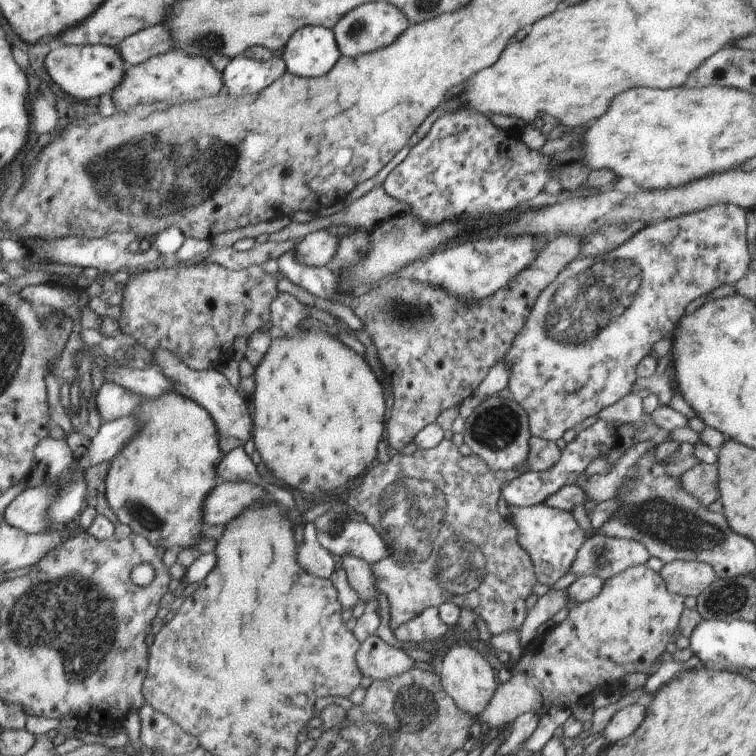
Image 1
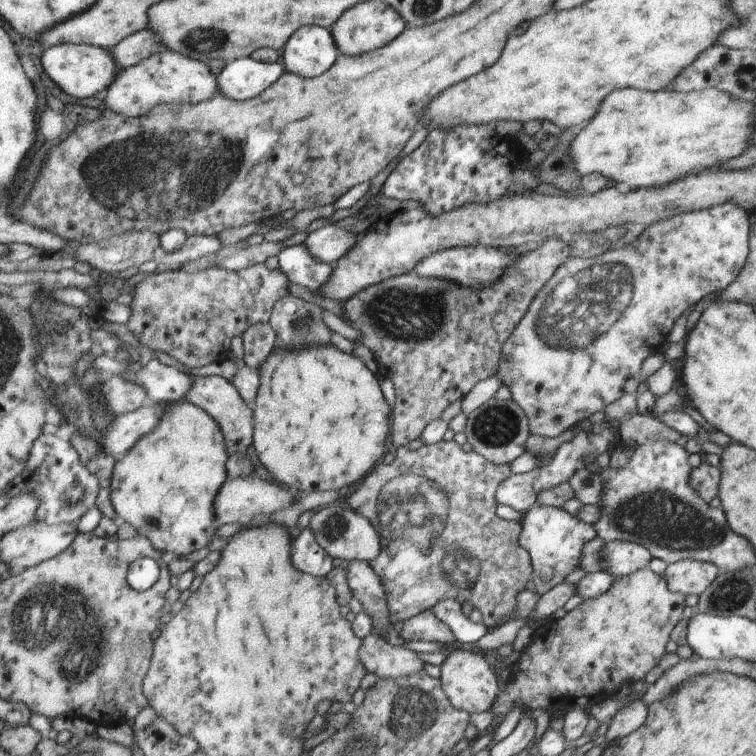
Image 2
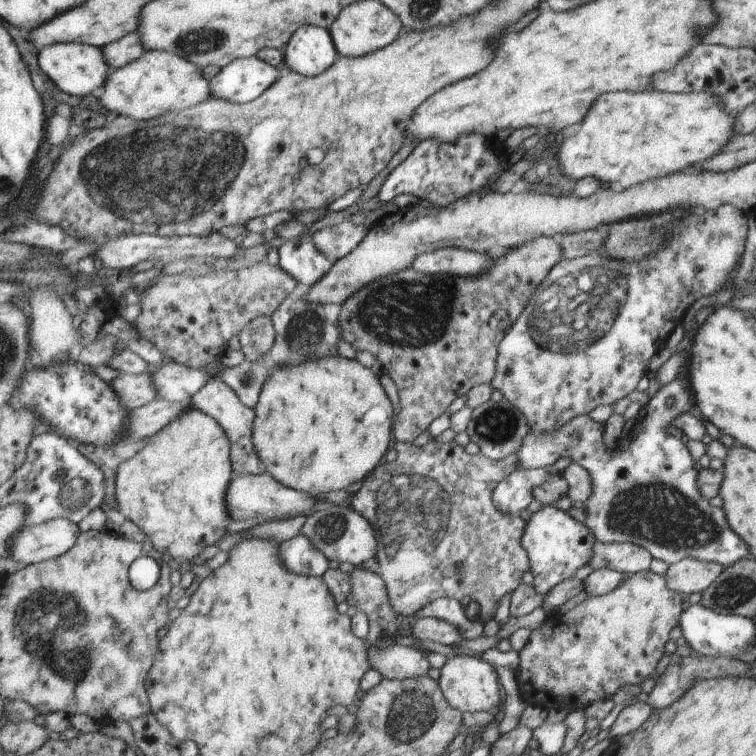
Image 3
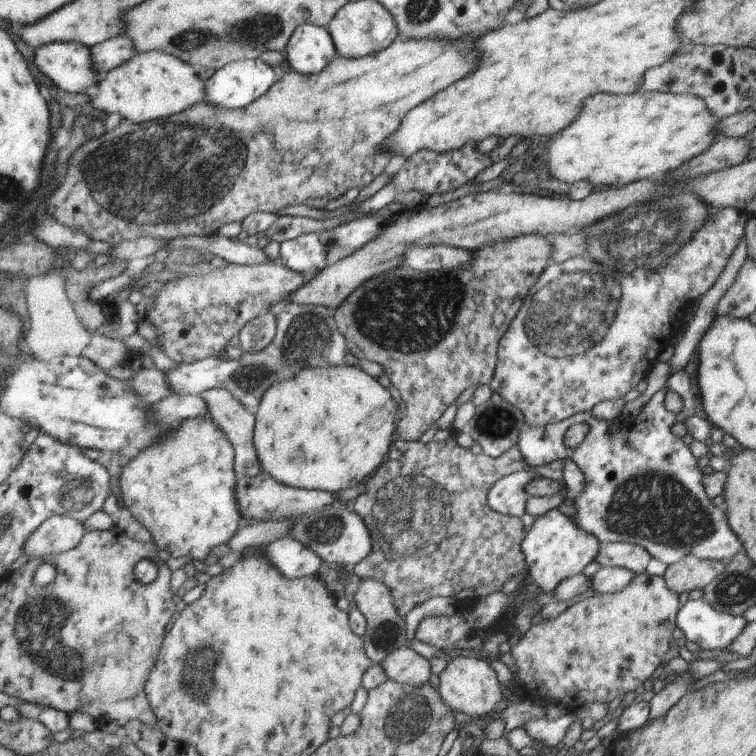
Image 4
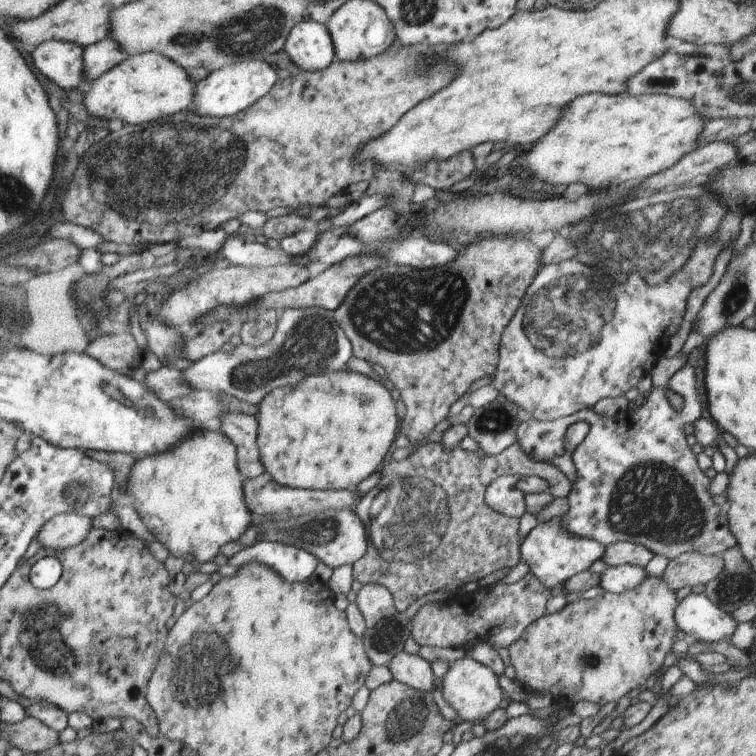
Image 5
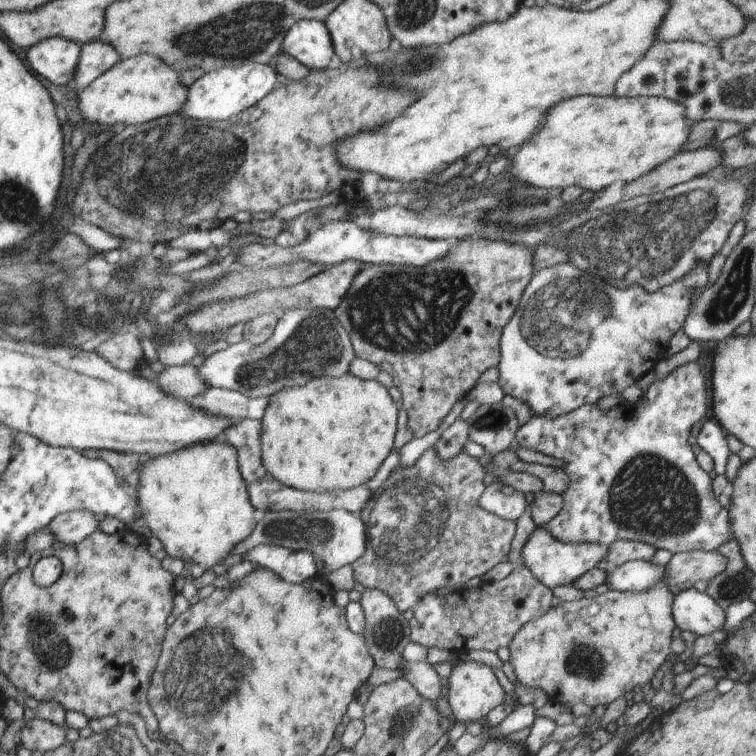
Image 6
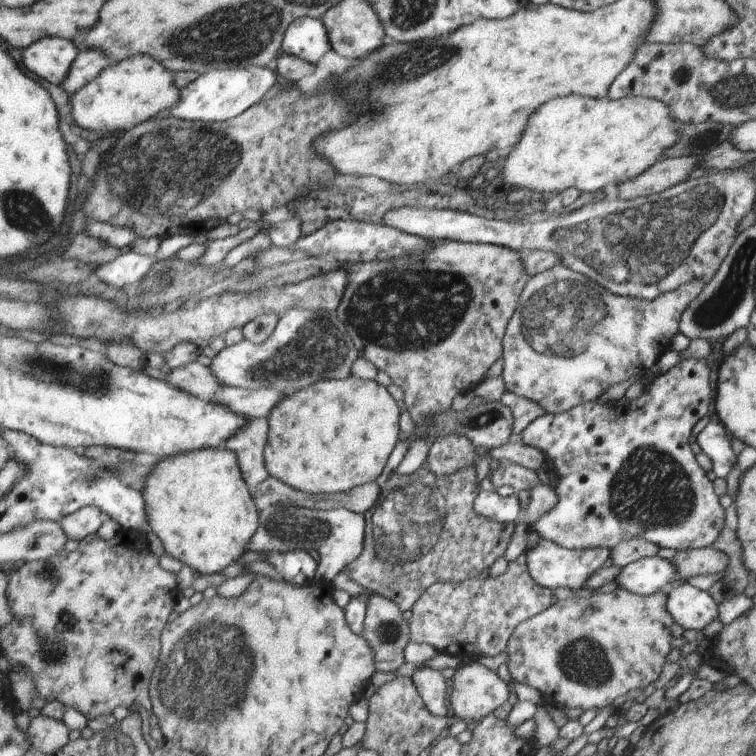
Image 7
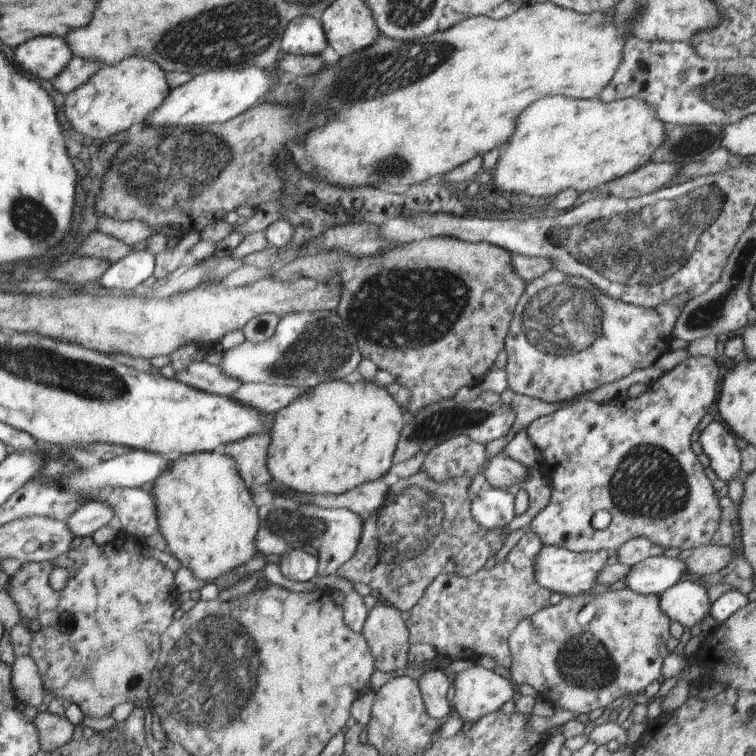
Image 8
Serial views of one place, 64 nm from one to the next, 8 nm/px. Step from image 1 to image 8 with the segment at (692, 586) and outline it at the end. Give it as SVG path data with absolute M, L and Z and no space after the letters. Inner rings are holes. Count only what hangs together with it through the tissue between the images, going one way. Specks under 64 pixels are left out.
M710 542L703 547L681 551L678 559L685 562L686 573L702 577L720 572L722 568L728 566L733 559L733 554L732 548Z

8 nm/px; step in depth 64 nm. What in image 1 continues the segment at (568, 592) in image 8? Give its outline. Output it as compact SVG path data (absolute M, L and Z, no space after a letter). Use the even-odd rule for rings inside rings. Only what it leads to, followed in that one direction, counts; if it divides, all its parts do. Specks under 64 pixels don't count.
M546 504L530 507L509 506L512 526L517 529L519 545L530 554L535 564L535 576L543 590L551 588L560 578L570 572L579 549L584 542L596 532L592 528L589 533L580 528L570 511L556 509Z

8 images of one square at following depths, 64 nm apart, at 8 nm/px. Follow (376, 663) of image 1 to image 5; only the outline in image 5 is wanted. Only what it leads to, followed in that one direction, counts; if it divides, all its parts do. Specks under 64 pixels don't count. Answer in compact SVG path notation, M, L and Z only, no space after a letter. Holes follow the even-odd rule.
M400 651L392 657L391 663L387 667L394 680L401 681L422 692L432 691L436 677L431 664L420 655Z

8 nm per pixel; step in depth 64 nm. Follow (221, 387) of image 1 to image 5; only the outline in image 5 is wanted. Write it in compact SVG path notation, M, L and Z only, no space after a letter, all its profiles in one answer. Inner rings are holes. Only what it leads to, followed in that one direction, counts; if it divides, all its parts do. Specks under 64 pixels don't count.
M227 412L217 420L217 427L239 448L239 469L246 479L259 477L265 468L257 445L258 421L248 413Z

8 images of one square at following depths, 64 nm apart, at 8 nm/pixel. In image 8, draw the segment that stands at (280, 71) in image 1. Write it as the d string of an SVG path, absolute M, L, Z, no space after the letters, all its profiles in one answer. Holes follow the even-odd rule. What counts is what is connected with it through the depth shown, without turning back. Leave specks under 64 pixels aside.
M254 66L238 70L224 68L193 76L192 80L172 90L167 100L150 116L145 125L166 127L168 130L172 127L222 124L242 114L244 110L252 108L260 100L260 96L268 92L270 82L272 82L270 71Z

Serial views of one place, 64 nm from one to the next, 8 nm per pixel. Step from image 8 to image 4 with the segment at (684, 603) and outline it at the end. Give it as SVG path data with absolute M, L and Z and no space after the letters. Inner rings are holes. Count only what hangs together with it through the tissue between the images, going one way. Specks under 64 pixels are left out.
M703 599L688 600L679 611L679 628L688 641L700 646L703 654L728 648L742 634L746 620L713 608Z

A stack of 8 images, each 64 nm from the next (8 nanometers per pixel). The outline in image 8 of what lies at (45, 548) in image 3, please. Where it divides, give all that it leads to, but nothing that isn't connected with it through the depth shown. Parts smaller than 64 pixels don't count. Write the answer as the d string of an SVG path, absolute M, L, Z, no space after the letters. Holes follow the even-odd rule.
M92 500L92 502L80 506L67 523L76 538L82 540L96 534L102 526L110 524L114 515L116 515L115 510L111 507L111 504Z

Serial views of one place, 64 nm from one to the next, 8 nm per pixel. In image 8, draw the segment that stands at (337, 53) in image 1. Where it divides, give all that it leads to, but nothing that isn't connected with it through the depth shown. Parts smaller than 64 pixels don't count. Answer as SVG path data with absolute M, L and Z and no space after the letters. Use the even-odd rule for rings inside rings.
M299 16L284 31L282 54L314 56L322 54L329 45L326 29L316 16Z

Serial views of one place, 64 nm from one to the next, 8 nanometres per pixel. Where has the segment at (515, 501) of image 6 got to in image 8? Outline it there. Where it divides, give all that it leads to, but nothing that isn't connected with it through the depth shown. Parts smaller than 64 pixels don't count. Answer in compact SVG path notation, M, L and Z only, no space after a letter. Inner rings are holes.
M486 485L472 500L472 514L486 528L506 527L516 516L514 496Z

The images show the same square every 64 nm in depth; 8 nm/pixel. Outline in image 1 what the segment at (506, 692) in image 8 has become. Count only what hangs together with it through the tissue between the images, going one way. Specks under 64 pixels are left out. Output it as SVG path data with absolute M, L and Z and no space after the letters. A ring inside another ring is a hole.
M466 644L453 645L446 650L445 656L441 660L438 676L444 690L448 696L451 696L456 706L465 712L472 712L473 715L482 713L491 703L492 696L497 691L496 676L494 676L492 666L476 648L466 646Z

